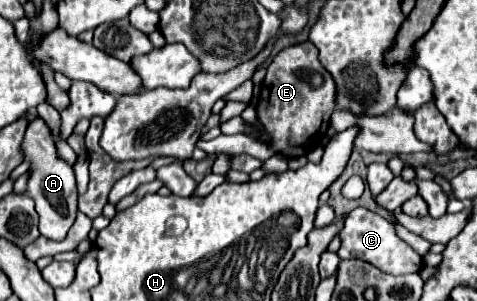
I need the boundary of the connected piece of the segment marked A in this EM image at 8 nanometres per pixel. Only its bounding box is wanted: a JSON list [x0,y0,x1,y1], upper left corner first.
[22,119,78,241]

